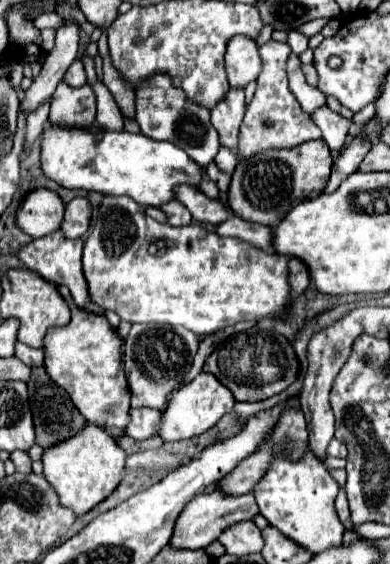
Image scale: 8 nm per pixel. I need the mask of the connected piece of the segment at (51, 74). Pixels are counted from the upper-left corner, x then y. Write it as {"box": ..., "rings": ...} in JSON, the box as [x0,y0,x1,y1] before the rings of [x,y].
{"box":[21,22,79,116],"rings":[[[65,22],[65,26],[57,30],[55,48],[47,56],[39,76],[33,80],[31,88],[25,90],[25,98],[21,102],[25,116],[37,110],[45,100],[53,96],[57,84],[63,80],[63,74],[77,58],[77,52],[79,52],[79,26],[73,22]]]}

